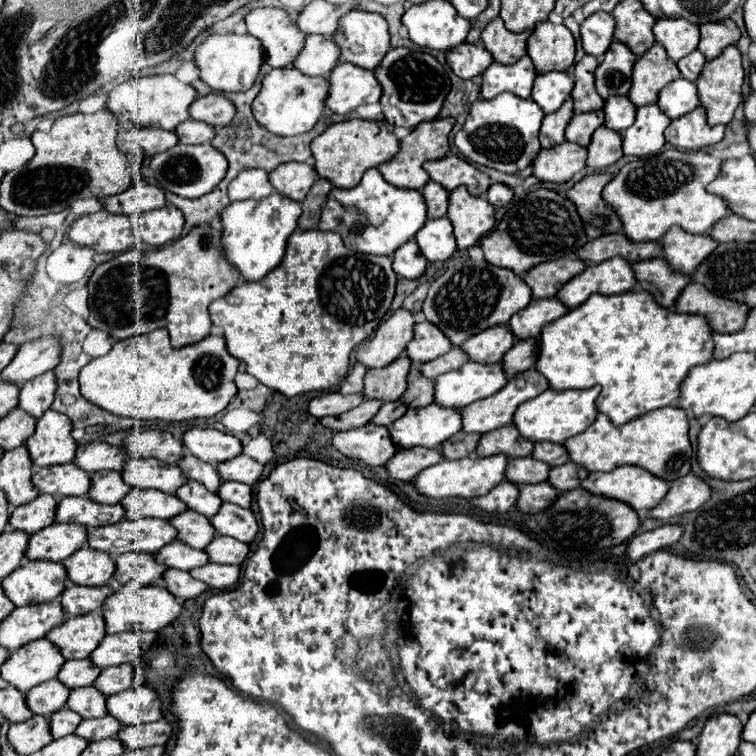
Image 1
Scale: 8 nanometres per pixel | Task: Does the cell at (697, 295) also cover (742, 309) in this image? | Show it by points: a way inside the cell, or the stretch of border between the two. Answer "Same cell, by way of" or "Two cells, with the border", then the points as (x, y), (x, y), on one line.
Same cell, by way of (720, 309)

